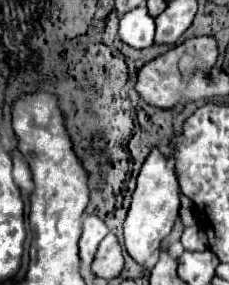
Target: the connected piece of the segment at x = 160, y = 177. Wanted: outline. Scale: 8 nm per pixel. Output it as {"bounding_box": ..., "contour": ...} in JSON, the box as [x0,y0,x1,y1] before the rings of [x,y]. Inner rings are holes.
{"bounding_box":[124,149,180,265],"contour":[[[154,149],[148,159],[144,161],[136,191],[132,193],[132,203],[124,221],[124,247],[128,255],[138,263],[146,265],[146,261],[160,249],[162,239],[170,233],[180,209],[180,189],[174,169],[168,169],[166,157],[160,155],[158,149]]]}

